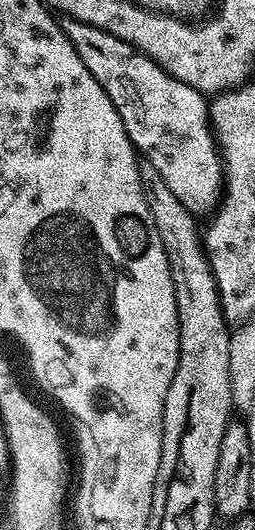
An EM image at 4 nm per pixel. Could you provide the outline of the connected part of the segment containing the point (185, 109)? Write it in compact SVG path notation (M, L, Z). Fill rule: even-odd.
M70 18L62 21L63 32L73 42L89 74L109 94L136 153L165 178L165 186L177 194L192 214L210 213L219 207L223 194L223 158L211 130L209 100L204 93L173 78L153 58L129 42Z

